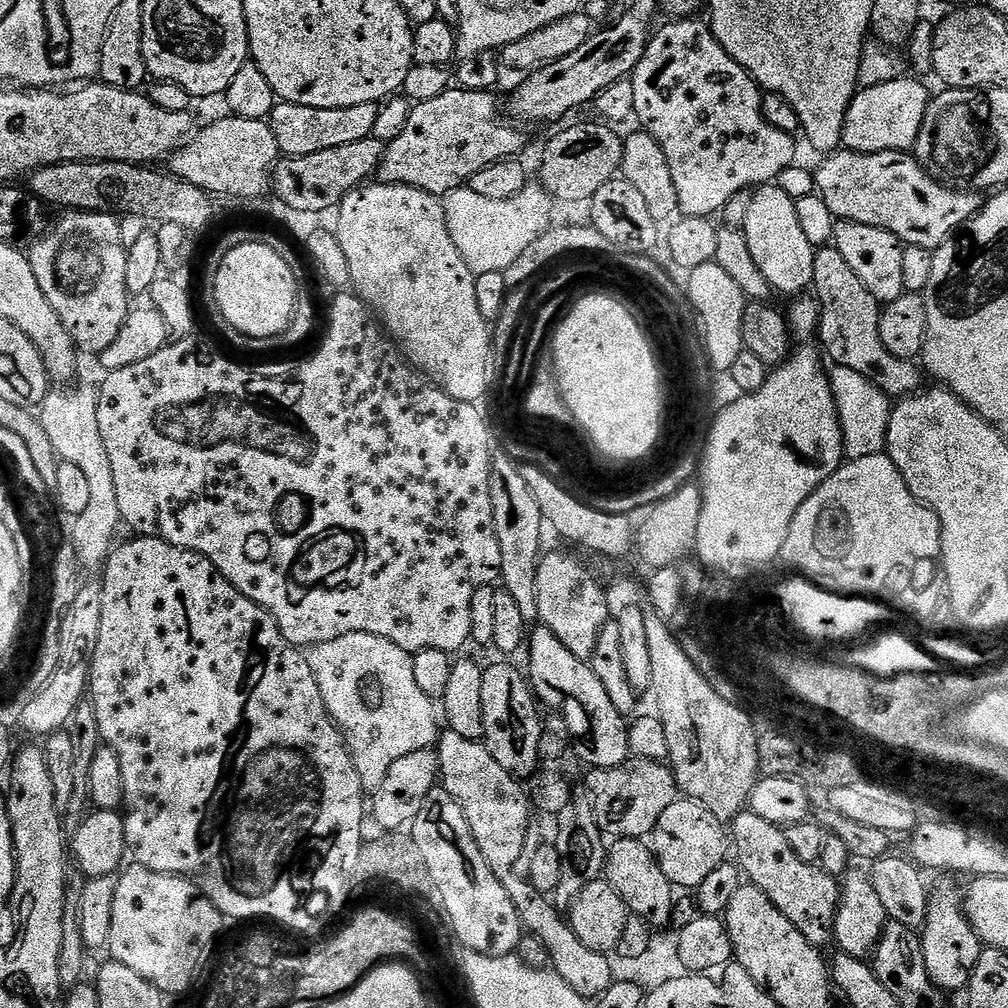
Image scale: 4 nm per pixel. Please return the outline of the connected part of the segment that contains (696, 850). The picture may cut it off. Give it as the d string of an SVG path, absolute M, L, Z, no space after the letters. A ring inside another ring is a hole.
M678 798L673 804L666 806L666 814L658 818L650 837L650 847L658 866L662 866L662 874L666 874L668 881L677 889L694 890L712 871L718 870L718 866L726 860L724 844L726 848L726 828L722 821L710 814L710 810L706 810L697 800L687 798Z

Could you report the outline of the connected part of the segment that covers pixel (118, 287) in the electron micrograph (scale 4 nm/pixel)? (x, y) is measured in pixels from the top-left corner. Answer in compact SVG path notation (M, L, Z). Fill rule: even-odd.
M68 210L61 216L64 217L53 228L51 225L31 245L32 249L27 249L26 255L34 270L34 278L38 278L38 286L42 286L42 294L46 294L46 302L50 302L50 306L54 306L58 313L58 318L62 318L62 326L66 326L77 349L81 353L99 354L106 350L106 346L113 344L114 338L118 338L118 330L122 330L130 311L130 297L126 286L128 249L119 241L120 221L115 215Z

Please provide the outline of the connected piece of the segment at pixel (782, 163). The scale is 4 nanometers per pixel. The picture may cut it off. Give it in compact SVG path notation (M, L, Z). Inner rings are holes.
M676 18L665 28L657 27L654 35L649 39L648 49L642 54L642 62L638 62L638 66L631 74L632 85L634 86L634 116L640 119L639 127L652 135L654 142L658 142L658 146L662 146L662 154L666 154L666 162L670 166L670 178L674 178L674 188L678 190L678 209L684 216L706 216L709 218L723 213L726 202L730 202L730 198L734 198L734 194L755 190L763 185L776 182L779 175L788 167L795 165L796 144L793 133L783 132L774 126L770 126L770 122L766 122L766 118L762 114L762 102L760 101L762 89L753 78L751 72L740 65L734 58L730 58L730 54L717 41L716 35L713 34L711 27L707 23L704 24L697 18Z

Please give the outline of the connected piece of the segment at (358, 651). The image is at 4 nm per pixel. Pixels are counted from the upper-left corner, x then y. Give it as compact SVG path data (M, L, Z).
M351 632L342 638L334 638L334 642L311 645L306 655L326 710L348 743L360 783L365 789L378 787L398 758L406 758L406 754L414 754L423 748L432 748L437 743L442 732L438 708L431 698L422 694L418 681L414 679L413 653L402 650L402 646L386 638L378 638L378 634Z

